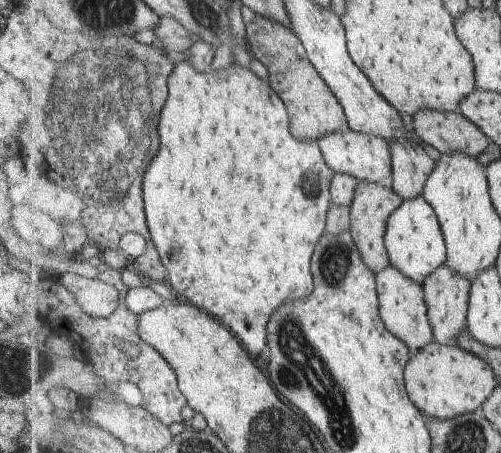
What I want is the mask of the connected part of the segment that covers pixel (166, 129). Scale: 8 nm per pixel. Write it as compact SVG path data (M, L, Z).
M185 55L175 62L174 70L168 77L169 97L160 116L160 136L162 148L150 163L144 177L144 200L147 225L161 256L161 261L167 268L167 283L175 295L182 295L187 302L201 307L213 317L219 318L236 337L252 357L265 354L269 346L267 324L273 312L285 302L298 300L312 294L315 289L315 278L312 276L312 259L322 235L327 232L327 214L333 196L330 186L335 178L335 170L326 164L326 178L318 178L324 170L324 156L318 140L297 139L292 133L289 122L287 104L271 87L252 73L248 67L232 63L221 73L198 70L190 58Z

